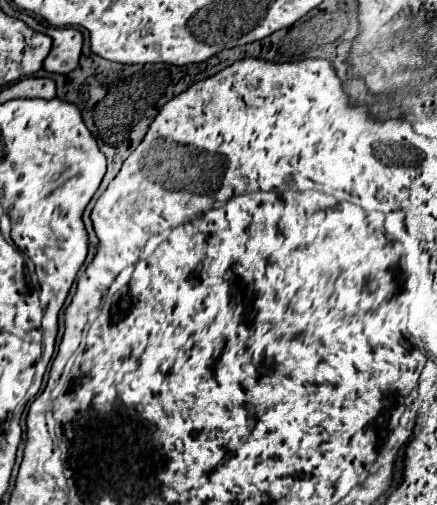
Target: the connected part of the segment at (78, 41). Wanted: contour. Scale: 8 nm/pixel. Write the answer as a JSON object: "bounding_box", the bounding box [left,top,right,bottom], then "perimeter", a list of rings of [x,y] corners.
{"bounding_box":[20,17,82,73],"perimeter":[[[20,17],[28,27],[32,27],[34,31],[46,33],[54,39],[52,51],[44,61],[44,69],[48,73],[70,73],[78,67],[78,59],[80,59],[80,51],[82,51],[82,33],[72,27],[56,28],[42,27],[34,17]]]}

